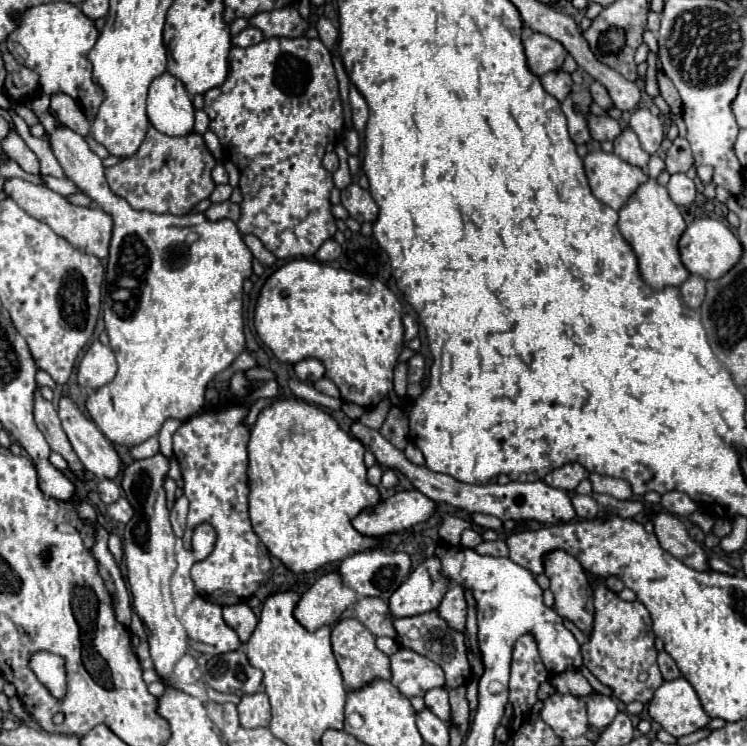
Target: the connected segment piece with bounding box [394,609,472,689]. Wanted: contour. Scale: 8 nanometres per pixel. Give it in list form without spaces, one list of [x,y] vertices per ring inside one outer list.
[[[428,611],[422,615],[414,615],[414,617],[404,617],[404,619],[396,619],[394,627],[400,635],[400,645],[410,647],[412,651],[432,659],[434,663],[438,663],[446,675],[446,689],[454,689],[460,685],[466,685],[472,677],[472,667],[468,663],[468,655],[466,655],[466,643],[464,643],[464,635],[460,631],[454,631],[452,627],[448,627],[448,623],[438,615],[438,611]]]

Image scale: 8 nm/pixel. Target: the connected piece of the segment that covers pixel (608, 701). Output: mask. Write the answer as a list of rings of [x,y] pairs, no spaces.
[[[594,693],[590,697],[584,697],[584,701],[586,701],[586,707],[588,707],[588,723],[594,729],[608,727],[614,721],[614,717],[618,715],[618,705],[612,697]]]

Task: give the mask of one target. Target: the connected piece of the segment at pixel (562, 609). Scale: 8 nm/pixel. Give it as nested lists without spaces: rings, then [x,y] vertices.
[[[554,549],[544,557],[544,575],[550,579],[550,591],[554,593],[554,611],[570,619],[584,635],[592,631],[592,619],[594,619],[594,605],[592,605],[592,587],[588,583],[588,575],[584,573],[582,565],[566,551]]]

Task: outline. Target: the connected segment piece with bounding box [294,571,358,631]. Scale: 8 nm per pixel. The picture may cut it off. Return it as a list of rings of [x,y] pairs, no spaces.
[[[330,571],[322,575],[302,597],[294,609],[294,617],[308,631],[316,631],[318,627],[336,625],[342,617],[344,609],[354,605],[358,595],[342,583],[338,571]]]

